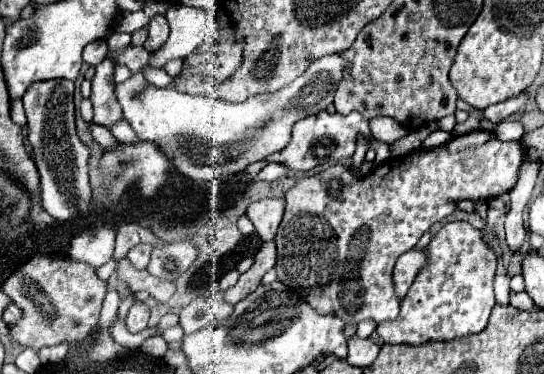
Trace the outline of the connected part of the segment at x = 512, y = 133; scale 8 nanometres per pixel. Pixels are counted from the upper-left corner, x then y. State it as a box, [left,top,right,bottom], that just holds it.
[494,121,524,141]

